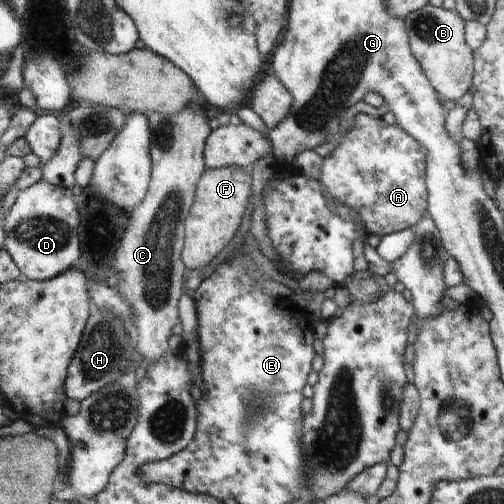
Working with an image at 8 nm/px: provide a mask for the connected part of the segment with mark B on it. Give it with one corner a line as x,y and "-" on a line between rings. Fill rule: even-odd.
429,3
405,17
405,30
412,55
443,102
459,102
473,86
473,51
465,40
465,22
456,10

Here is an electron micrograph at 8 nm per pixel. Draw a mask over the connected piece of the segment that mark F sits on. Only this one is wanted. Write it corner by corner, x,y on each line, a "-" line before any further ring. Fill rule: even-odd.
239,166
208,167
198,179
195,199
185,220
185,239
180,258
186,268
203,268
234,238
248,197
251,177

